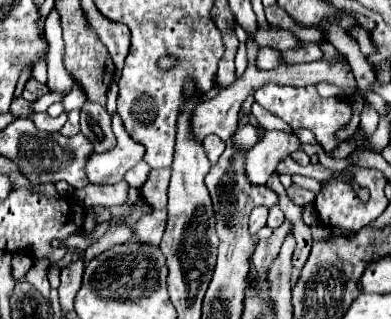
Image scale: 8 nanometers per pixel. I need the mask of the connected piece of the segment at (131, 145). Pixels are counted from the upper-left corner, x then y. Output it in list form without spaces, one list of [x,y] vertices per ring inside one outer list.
[[[117,112],[112,117],[112,130],[118,138],[117,147],[101,155],[95,153],[87,161],[87,177],[93,185],[113,185],[123,181],[123,175],[143,159],[145,147],[125,133]]]

